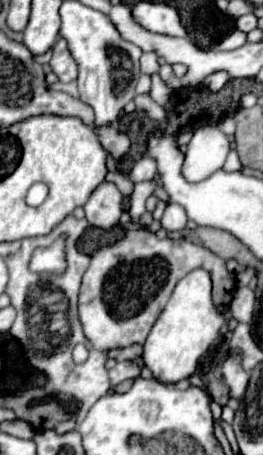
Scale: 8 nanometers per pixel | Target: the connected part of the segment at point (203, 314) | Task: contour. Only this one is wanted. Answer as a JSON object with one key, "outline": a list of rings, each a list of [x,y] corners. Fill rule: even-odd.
{"outline":[[[205,269],[187,273],[175,287],[169,303],[155,321],[147,341],[143,345],[143,363],[163,383],[175,383],[187,379],[197,371],[197,361],[205,355],[220,337],[223,313],[211,301],[211,279]]]}

